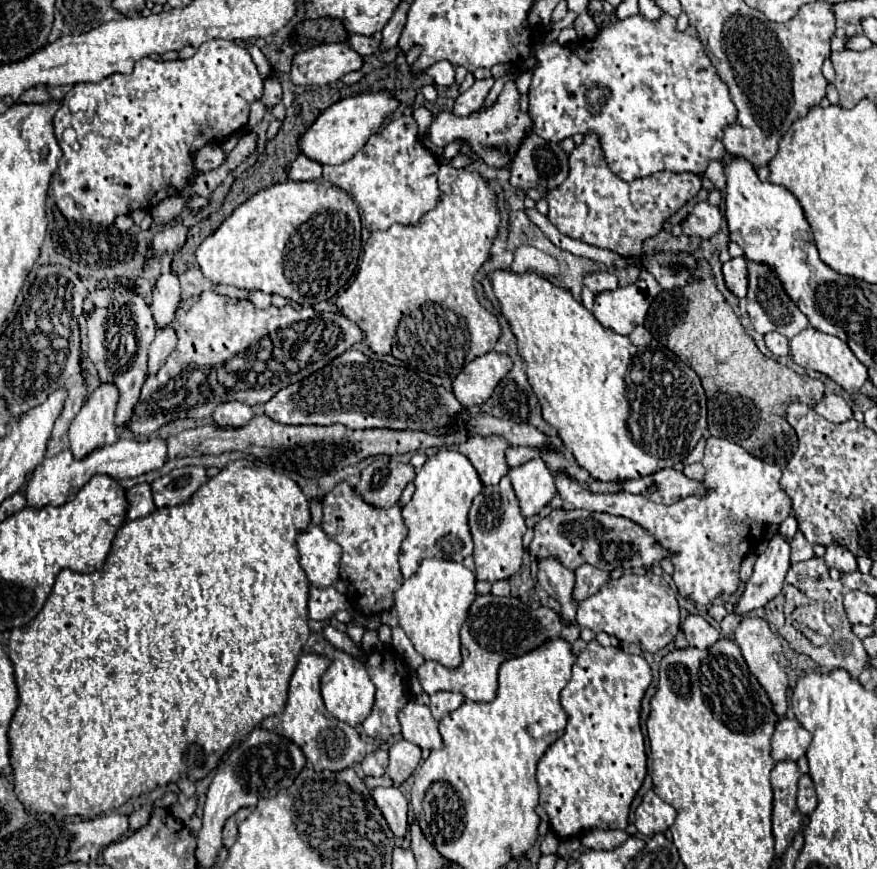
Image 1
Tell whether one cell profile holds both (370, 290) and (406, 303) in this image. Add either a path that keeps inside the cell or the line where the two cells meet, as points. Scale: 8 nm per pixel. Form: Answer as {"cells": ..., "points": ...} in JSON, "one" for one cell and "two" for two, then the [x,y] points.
{"cells":"one","points":[[384,296]]}

